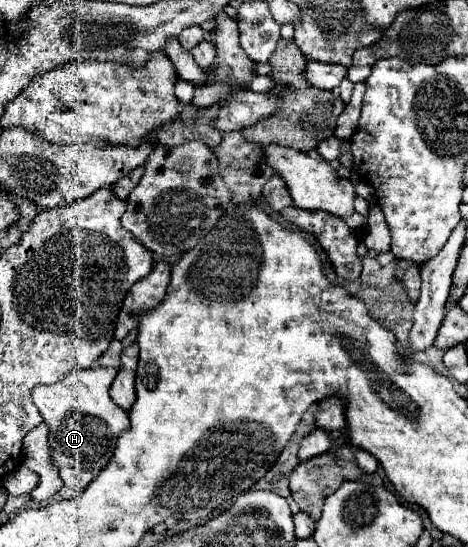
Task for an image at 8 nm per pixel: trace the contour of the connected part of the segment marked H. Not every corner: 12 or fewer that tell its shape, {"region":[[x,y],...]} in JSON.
{"region":[[115,367],[33,389],[53,463],[99,473],[129,427]]}

